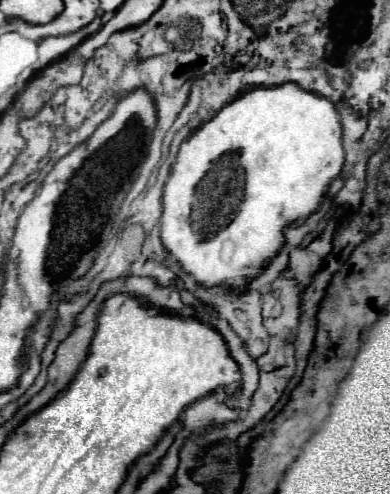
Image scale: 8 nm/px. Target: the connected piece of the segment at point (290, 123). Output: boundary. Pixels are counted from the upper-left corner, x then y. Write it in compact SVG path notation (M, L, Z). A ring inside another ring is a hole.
M282 84L276 88L252 88L232 104L226 104L210 122L202 124L182 146L178 158L170 170L170 178L164 186L164 212L160 218L162 244L174 256L182 268L202 286L230 286L246 288L268 262L278 256L286 244L286 228L306 220L320 208L320 202L330 182L342 172L344 148L342 148L342 124L334 104L312 92L304 92L298 84ZM230 156L230 196L244 196L242 208L232 224L212 236L210 240L194 238L190 228L190 204L194 204L194 190L210 172L216 162Z

